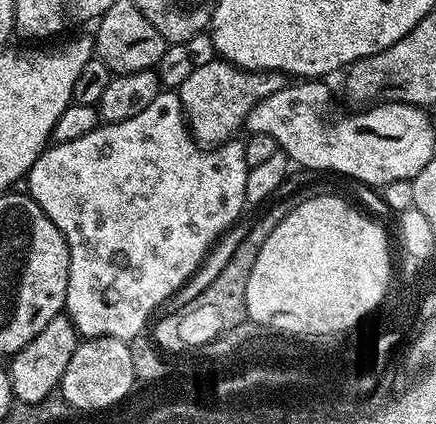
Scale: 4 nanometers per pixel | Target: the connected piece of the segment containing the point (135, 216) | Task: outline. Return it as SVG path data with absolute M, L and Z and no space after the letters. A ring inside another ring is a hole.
M175 90L160 91L159 96L153 98L153 102L149 102L149 106L145 106L145 110L141 110L141 114L133 114L133 118L125 118L125 122L117 122L116 124L100 123L98 128L89 130L89 134L85 134L82 138L73 138L73 142L55 142L44 148L43 153L37 158L37 162L33 162L33 166L27 171L25 177L25 185L27 184L26 191L35 199L37 206L41 206L41 210L45 210L45 214L53 222L53 226L57 226L57 230L61 230L61 234L69 246L69 282L67 283L65 315L71 319L73 326L79 331L80 337L90 338L92 336L106 336L107 338L117 338L118 340L130 342L135 336L144 335L145 329L143 329L143 327L146 326L147 319L149 324L155 308L170 298L179 287L194 275L210 249L214 247L215 241L244 215L245 210L243 210L243 208L245 209L245 201L243 198L243 187L245 186L247 169L248 166L245 161L243 161L243 145L238 139L232 138L218 146L211 146L208 148L196 144L195 141L191 139L187 117L183 115L183 107L179 101L179 93Z

